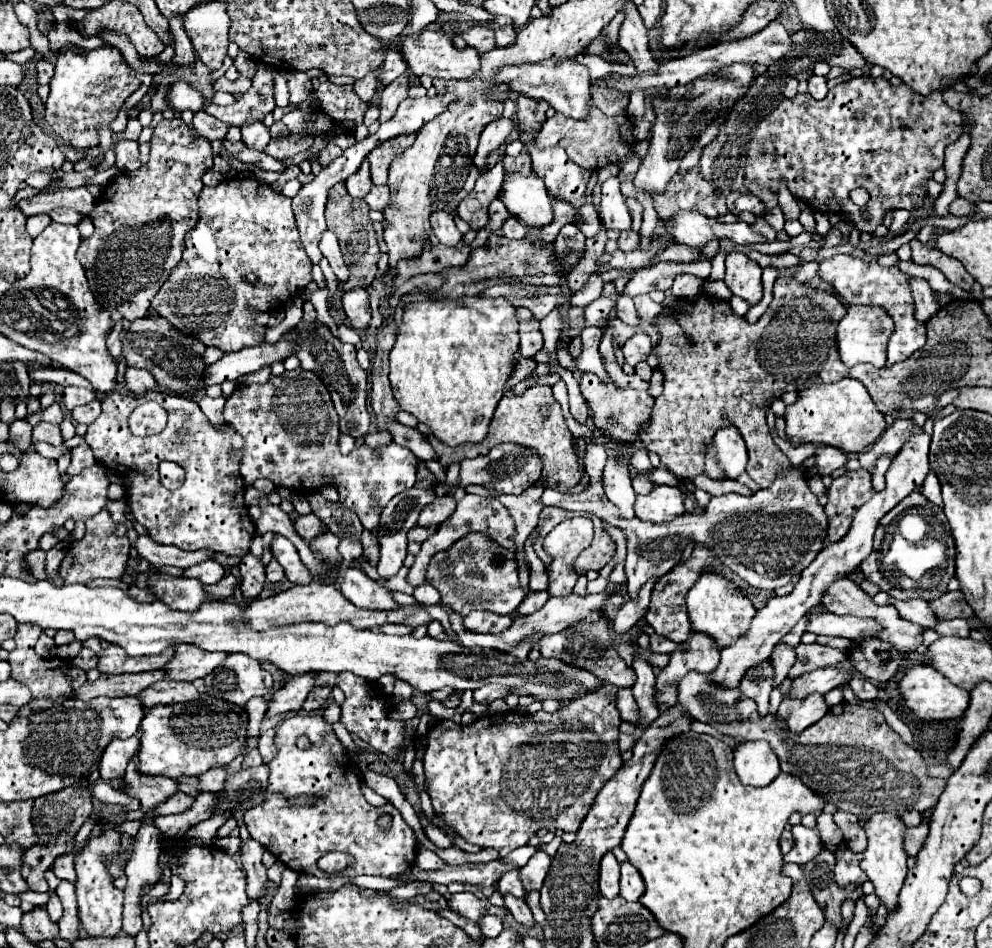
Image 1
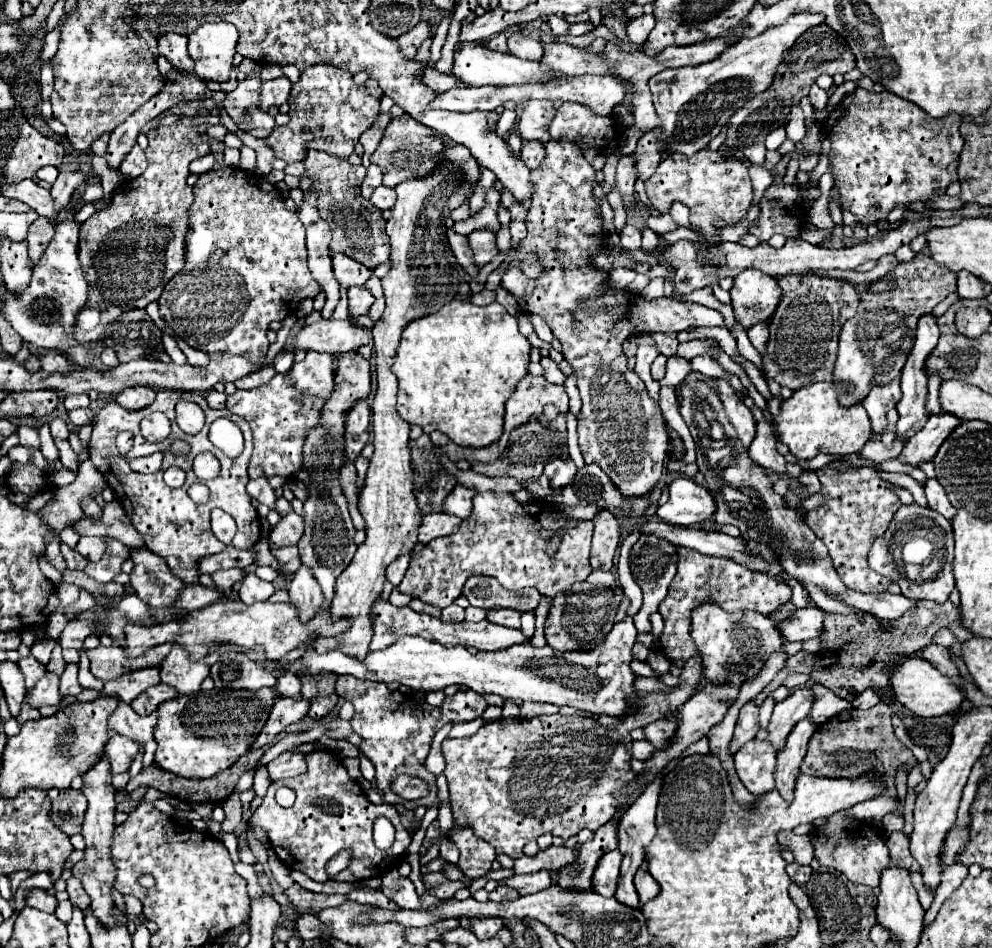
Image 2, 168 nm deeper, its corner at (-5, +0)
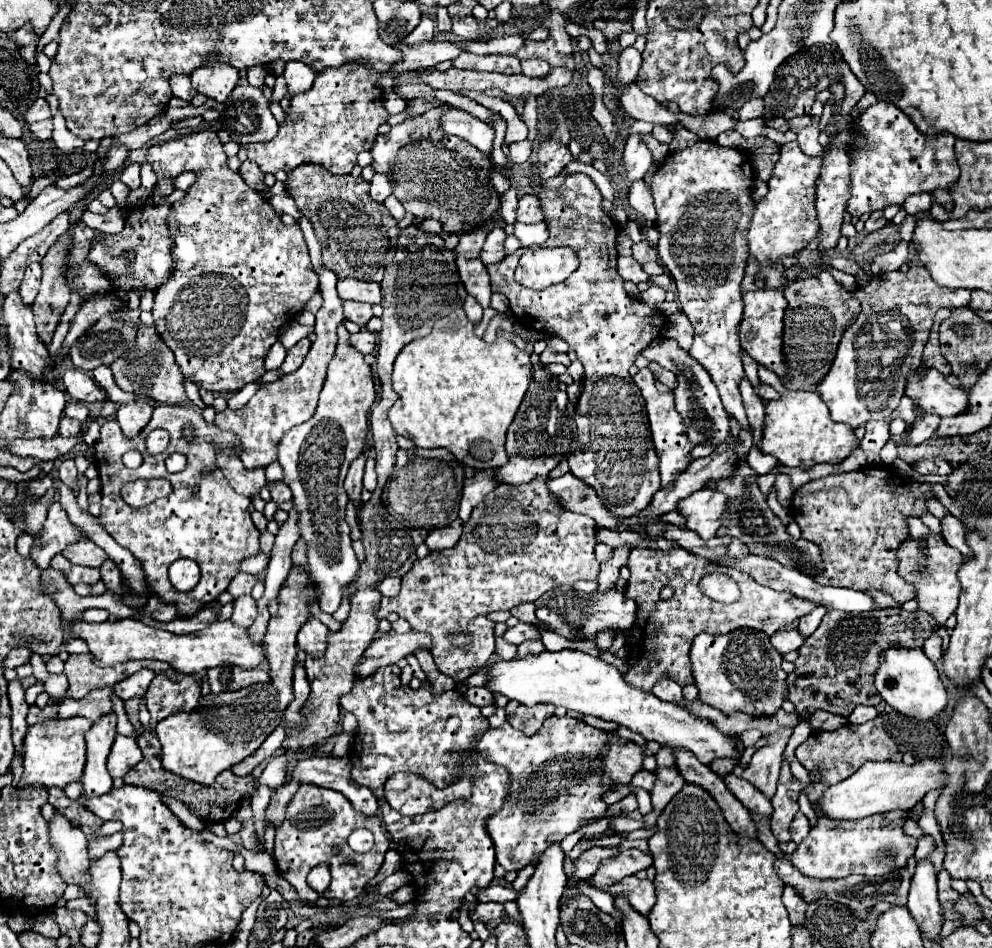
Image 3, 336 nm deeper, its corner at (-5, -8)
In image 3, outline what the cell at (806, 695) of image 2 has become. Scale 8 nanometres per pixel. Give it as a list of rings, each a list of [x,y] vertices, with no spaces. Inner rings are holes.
[[[779,729],[771,735],[767,735],[769,745],[755,751],[749,767],[741,775],[745,781],[755,785],[767,799],[771,799],[775,795],[779,769],[783,763],[781,755],[783,755],[783,749],[785,749],[791,733],[793,733],[793,729]]]

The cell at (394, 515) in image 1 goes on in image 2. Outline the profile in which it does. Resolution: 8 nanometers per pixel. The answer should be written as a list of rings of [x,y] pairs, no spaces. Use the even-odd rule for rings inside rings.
[[[405,553],[401,555],[397,561],[393,561],[389,567],[387,567],[387,579],[393,583],[393,585],[399,585],[407,567],[409,567],[409,561],[411,561],[411,555]]]

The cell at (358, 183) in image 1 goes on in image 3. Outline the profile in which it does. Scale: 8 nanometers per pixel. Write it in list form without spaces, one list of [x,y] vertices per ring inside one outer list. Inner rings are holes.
[[[375,173],[375,177],[371,179],[371,191],[369,193],[375,201],[385,201],[391,195],[391,183],[389,183],[387,175]]]

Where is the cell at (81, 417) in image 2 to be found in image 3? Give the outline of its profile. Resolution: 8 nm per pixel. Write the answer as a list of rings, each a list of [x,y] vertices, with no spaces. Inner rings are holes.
[[[63,417],[61,423],[59,423],[59,435],[61,435],[61,437],[73,437],[73,435],[79,435],[81,425],[83,425],[83,423],[79,423],[79,421],[75,421],[75,419]]]

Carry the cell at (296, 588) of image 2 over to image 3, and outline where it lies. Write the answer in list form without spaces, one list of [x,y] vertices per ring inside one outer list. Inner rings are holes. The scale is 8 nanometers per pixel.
[[[311,617],[297,635],[297,647],[303,649],[307,655],[323,657],[327,649],[327,635],[329,635],[329,629],[319,619]]]

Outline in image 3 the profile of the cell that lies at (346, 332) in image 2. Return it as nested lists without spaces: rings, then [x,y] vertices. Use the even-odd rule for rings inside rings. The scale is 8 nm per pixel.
[[[361,329],[359,333],[351,335],[351,343],[353,343],[353,347],[357,351],[361,351],[363,355],[367,355],[367,353],[373,353],[375,351],[375,347],[379,343],[379,335],[377,333],[371,333],[367,329]]]

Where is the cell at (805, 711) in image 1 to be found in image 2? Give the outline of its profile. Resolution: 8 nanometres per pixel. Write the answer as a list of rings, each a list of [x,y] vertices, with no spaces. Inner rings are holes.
[[[811,717],[799,721],[781,751],[777,751],[777,771],[775,771],[775,785],[783,793],[783,797],[791,797],[791,789],[795,787],[795,777],[799,777],[799,765],[807,751],[807,741],[815,733],[817,723]]]

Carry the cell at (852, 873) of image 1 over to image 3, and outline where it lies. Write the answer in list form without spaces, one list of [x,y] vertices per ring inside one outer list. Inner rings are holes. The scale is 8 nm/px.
[[[811,783],[805,793],[815,809],[817,823],[811,827],[809,835],[799,843],[797,851],[791,855],[791,863],[809,877],[819,877],[819,879],[839,879],[847,877],[851,873],[859,875],[869,875],[869,877],[879,877],[887,875],[893,869],[905,867],[909,857],[917,849],[917,839],[905,835],[903,825],[905,817],[901,811],[891,811],[891,813],[881,813],[881,815],[871,815],[859,821],[845,821],[845,819],[829,819],[823,815],[817,807],[817,801],[823,797],[825,789],[829,785],[823,783]]]

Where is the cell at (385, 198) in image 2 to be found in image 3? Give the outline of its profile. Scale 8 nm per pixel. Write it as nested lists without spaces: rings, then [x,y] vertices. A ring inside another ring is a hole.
[[[391,195],[391,197],[387,197],[387,201],[383,203],[387,209],[389,209],[389,213],[397,219],[397,221],[401,221],[403,217],[405,217],[405,207],[401,205],[401,201],[395,197],[395,195]]]

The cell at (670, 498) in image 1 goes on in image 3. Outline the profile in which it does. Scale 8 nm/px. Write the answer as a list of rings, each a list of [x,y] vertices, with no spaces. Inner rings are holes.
[[[709,487],[679,501],[677,511],[687,519],[687,527],[699,533],[705,541],[717,535],[717,531],[725,525],[723,517],[729,513],[727,497]]]

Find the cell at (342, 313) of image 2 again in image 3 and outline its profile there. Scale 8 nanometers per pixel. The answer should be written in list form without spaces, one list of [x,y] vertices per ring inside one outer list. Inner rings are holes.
[[[339,325],[335,357],[327,365],[319,405],[311,417],[301,425],[289,429],[277,445],[279,465],[285,473],[285,483],[293,491],[293,505],[299,511],[301,537],[309,545],[307,573],[315,581],[319,593],[319,607],[333,615],[341,603],[343,587],[349,585],[359,569],[359,561],[351,549],[349,527],[345,523],[347,495],[343,481],[347,469],[359,453],[363,453],[367,437],[367,413],[375,401],[375,383],[371,367],[364,356],[350,345],[350,333]]]

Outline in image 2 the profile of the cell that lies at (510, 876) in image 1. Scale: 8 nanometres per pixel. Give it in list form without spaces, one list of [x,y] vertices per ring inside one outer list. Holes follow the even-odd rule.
[[[497,885],[497,889],[489,893],[489,899],[491,899],[491,901],[513,901],[513,899],[517,899],[517,897],[519,897],[517,889],[511,889],[511,887],[507,887],[507,885]]]

